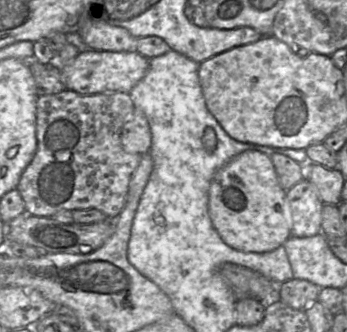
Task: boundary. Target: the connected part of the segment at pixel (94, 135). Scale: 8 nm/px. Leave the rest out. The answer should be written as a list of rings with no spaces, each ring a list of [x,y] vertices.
[[[65,89],[56,94],[38,97],[37,149],[17,185],[25,203],[25,213],[37,217],[52,217],[60,210],[98,209],[108,219],[117,219],[125,207],[129,183],[143,155],[128,153],[121,144],[122,128],[135,109],[130,94],[125,92],[81,95]]]

